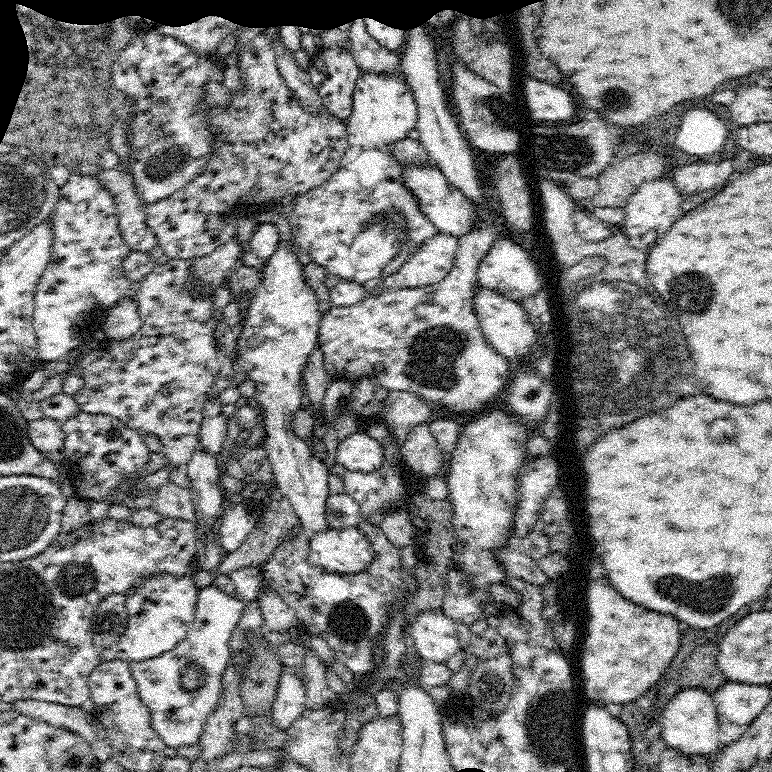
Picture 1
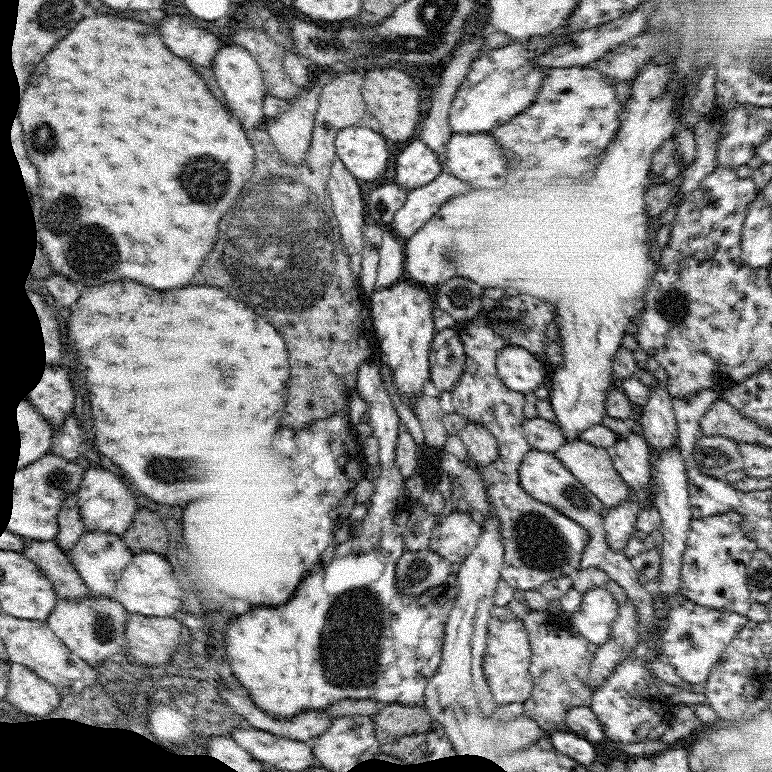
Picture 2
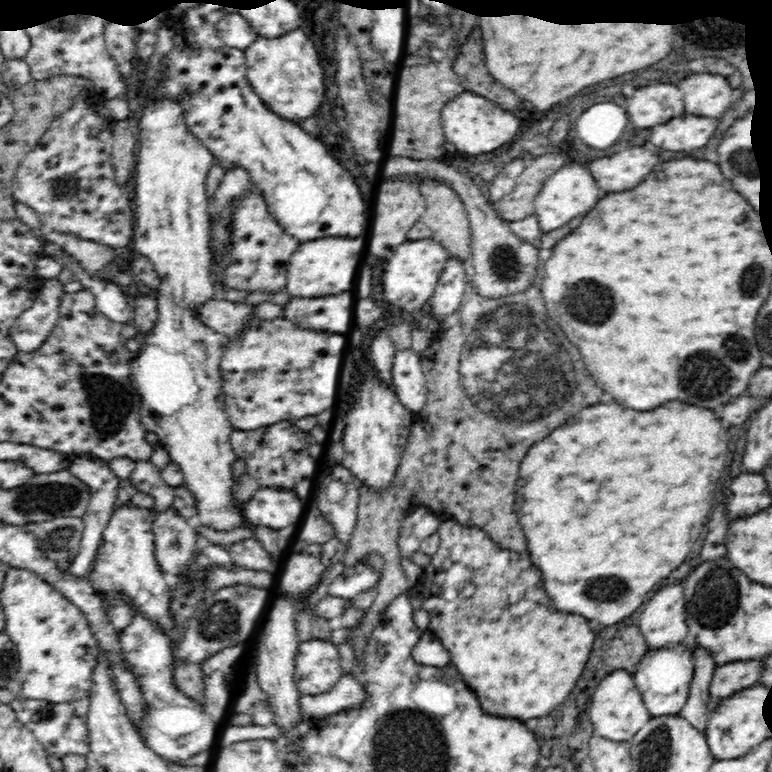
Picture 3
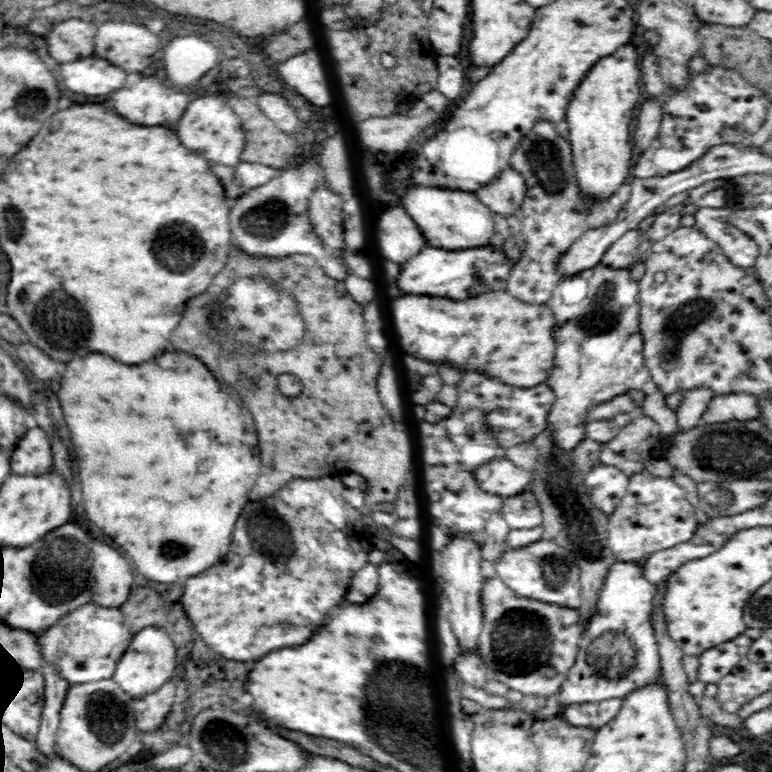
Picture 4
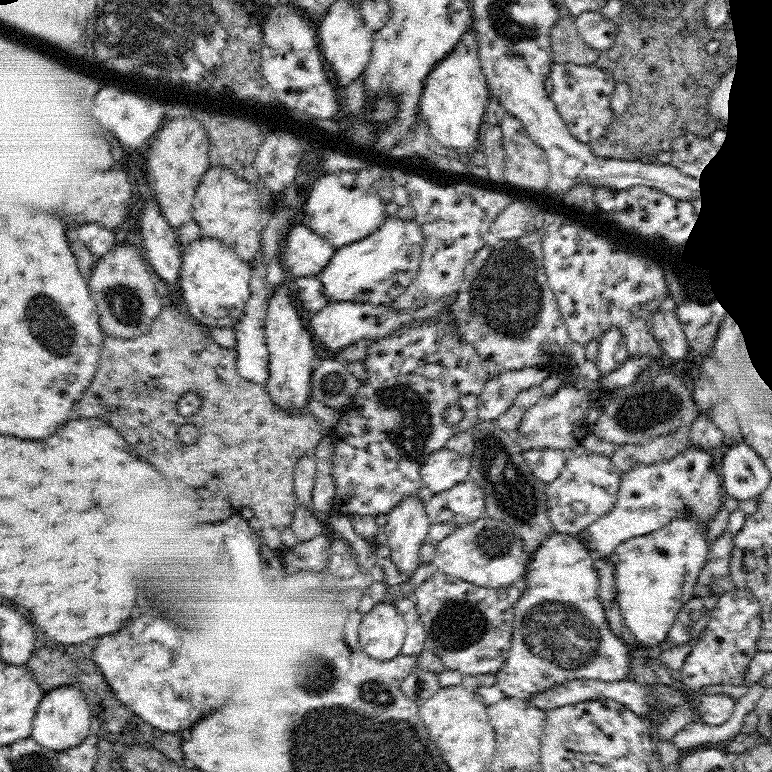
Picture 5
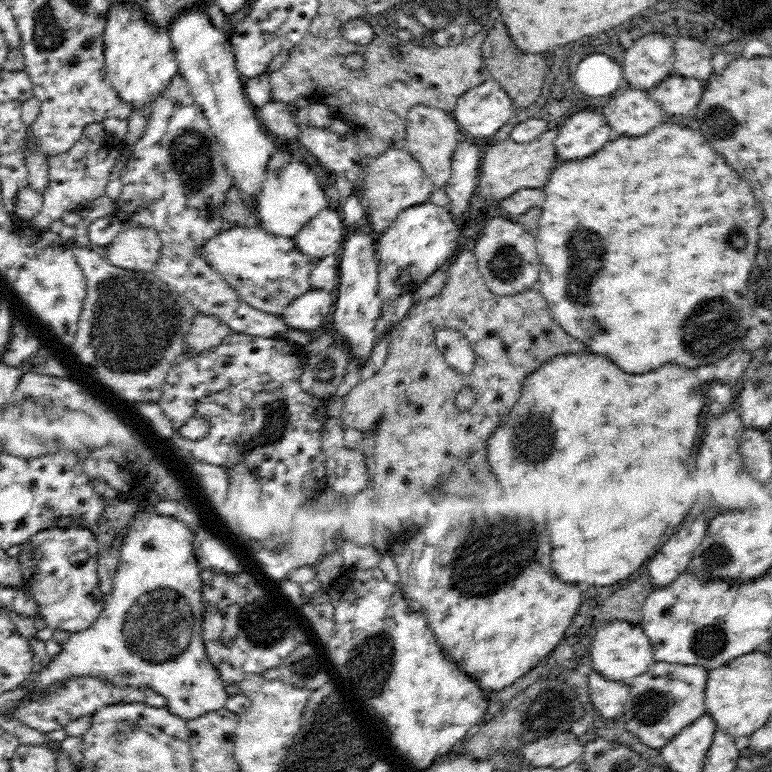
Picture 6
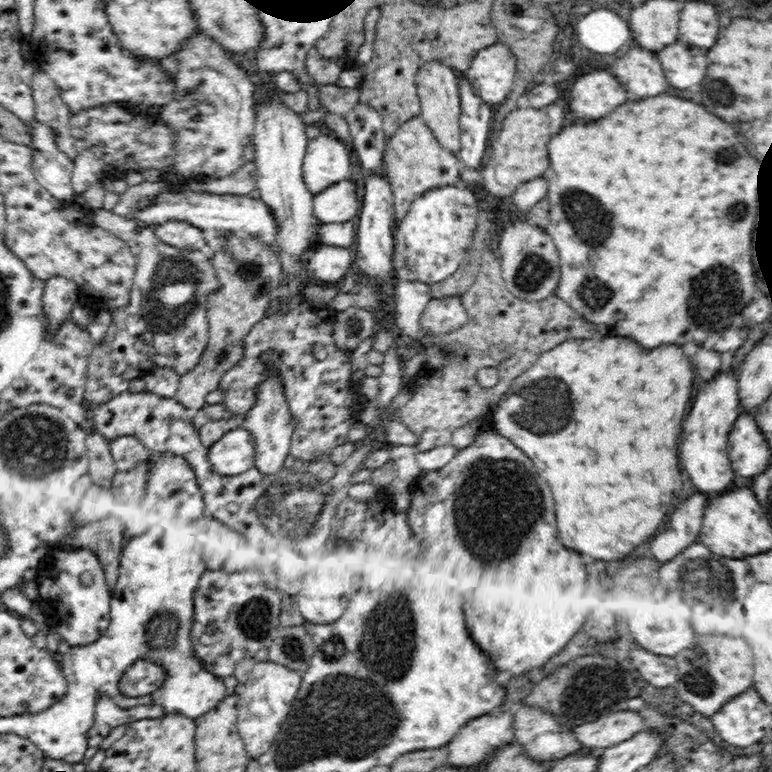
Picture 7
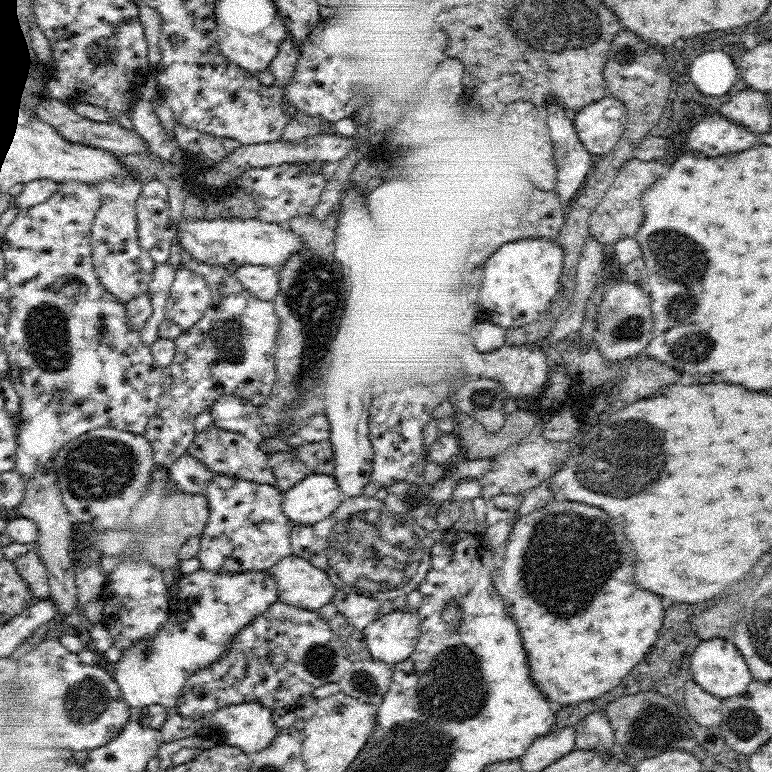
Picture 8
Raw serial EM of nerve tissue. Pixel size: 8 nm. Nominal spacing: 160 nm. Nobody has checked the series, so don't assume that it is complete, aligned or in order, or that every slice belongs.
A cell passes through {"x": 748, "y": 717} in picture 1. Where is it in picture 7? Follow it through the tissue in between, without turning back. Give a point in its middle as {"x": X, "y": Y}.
{"x": 713, "y": 599}

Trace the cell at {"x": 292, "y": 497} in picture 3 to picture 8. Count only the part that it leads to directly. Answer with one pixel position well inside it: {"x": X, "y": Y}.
{"x": 318, "y": 496}

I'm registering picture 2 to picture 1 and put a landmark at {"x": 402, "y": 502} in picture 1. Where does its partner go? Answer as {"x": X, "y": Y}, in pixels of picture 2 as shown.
{"x": 474, "y": 405}

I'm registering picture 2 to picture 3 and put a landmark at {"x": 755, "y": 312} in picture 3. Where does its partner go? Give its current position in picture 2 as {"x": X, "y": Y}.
{"x": 42, "y": 174}

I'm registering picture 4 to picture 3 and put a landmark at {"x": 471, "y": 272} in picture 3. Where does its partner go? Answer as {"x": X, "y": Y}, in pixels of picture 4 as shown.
{"x": 309, "y": 218}

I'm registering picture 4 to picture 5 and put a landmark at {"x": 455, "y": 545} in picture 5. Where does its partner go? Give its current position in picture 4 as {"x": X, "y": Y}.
{"x": 518, "y": 566}

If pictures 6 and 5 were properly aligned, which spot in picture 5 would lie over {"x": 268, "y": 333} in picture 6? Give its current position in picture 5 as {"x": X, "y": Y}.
{"x": 385, "y": 331}

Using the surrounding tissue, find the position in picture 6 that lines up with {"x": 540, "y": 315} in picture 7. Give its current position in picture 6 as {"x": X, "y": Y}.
{"x": 520, "y": 326}

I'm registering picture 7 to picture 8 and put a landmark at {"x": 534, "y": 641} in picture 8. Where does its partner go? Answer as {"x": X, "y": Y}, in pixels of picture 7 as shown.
{"x": 469, "y": 603}

